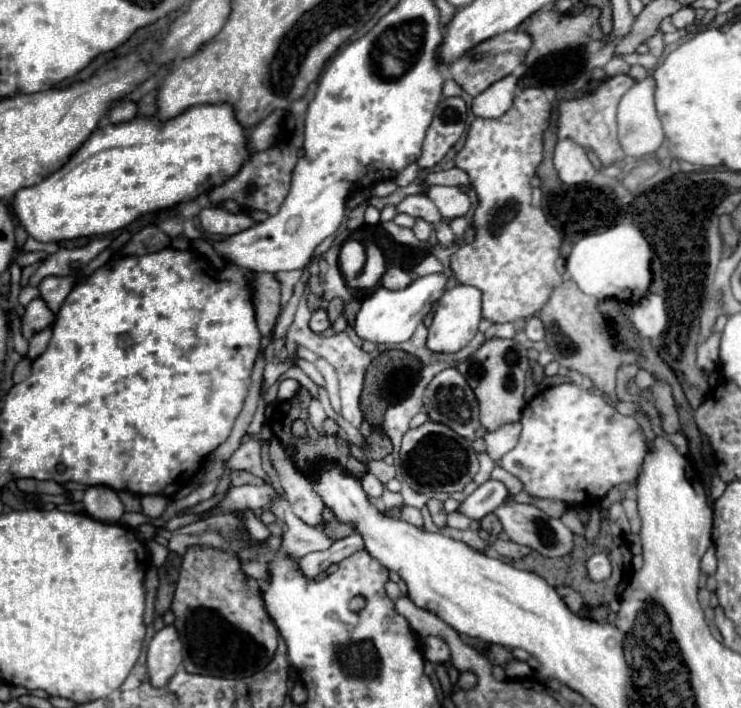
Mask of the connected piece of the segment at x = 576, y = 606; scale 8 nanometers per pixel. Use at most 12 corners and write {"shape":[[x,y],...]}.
{"shape":[[558,587],[558,595],[572,613],[582,607],[582,597],[570,587]]}

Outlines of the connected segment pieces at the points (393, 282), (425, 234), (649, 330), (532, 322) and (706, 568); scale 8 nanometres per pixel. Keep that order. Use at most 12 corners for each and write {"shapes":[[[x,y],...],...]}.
{"shapes":[[[388,267],[382,275],[382,287],[404,289],[412,283],[408,271]],[[416,219],[412,231],[420,241],[428,241],[432,227]],[[648,291],[632,309],[632,325],[656,339],[666,329],[664,297]],[[530,317],[524,333],[532,341],[544,341],[544,325]],[[714,547],[704,553],[700,569],[706,575],[716,571],[716,551]]]}

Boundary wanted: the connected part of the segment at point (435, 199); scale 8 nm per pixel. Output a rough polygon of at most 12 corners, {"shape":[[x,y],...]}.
{"shape":[[460,187],[428,189],[442,217],[462,217],[470,199]]}

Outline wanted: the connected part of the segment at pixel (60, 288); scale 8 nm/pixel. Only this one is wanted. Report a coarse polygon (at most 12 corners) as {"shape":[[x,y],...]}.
{"shape":[[46,277],[40,295],[58,313],[76,277]]}

